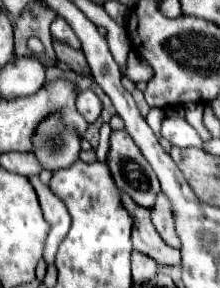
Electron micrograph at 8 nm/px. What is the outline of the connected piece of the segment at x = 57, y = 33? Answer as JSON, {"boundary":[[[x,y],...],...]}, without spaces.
{"boundary":[[[55,17],[55,21],[51,23],[51,35],[57,41],[63,41],[67,45],[71,45],[73,49],[81,49],[81,43],[77,39],[77,35],[73,33],[73,29],[67,25],[67,21],[63,21],[63,17]]]}

